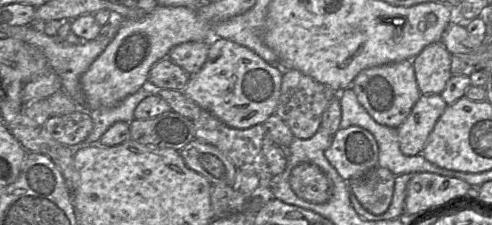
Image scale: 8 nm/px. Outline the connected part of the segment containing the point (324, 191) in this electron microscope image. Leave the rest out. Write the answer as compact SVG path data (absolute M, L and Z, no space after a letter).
M309 162L300 163L291 170L289 184L298 197L311 203L326 203L333 194L331 180L317 165Z

